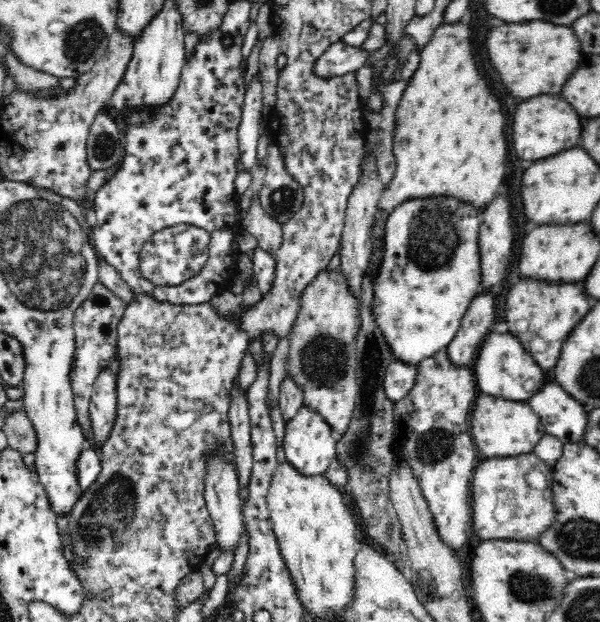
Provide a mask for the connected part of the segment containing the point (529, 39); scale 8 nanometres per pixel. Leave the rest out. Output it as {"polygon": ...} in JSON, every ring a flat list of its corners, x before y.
{"polygon":[[531,20,521,24,503,24,489,32,485,44,491,62,501,74,503,84,511,90,511,94,519,98,561,92,581,60,581,44,573,28,551,24,549,21]]}

